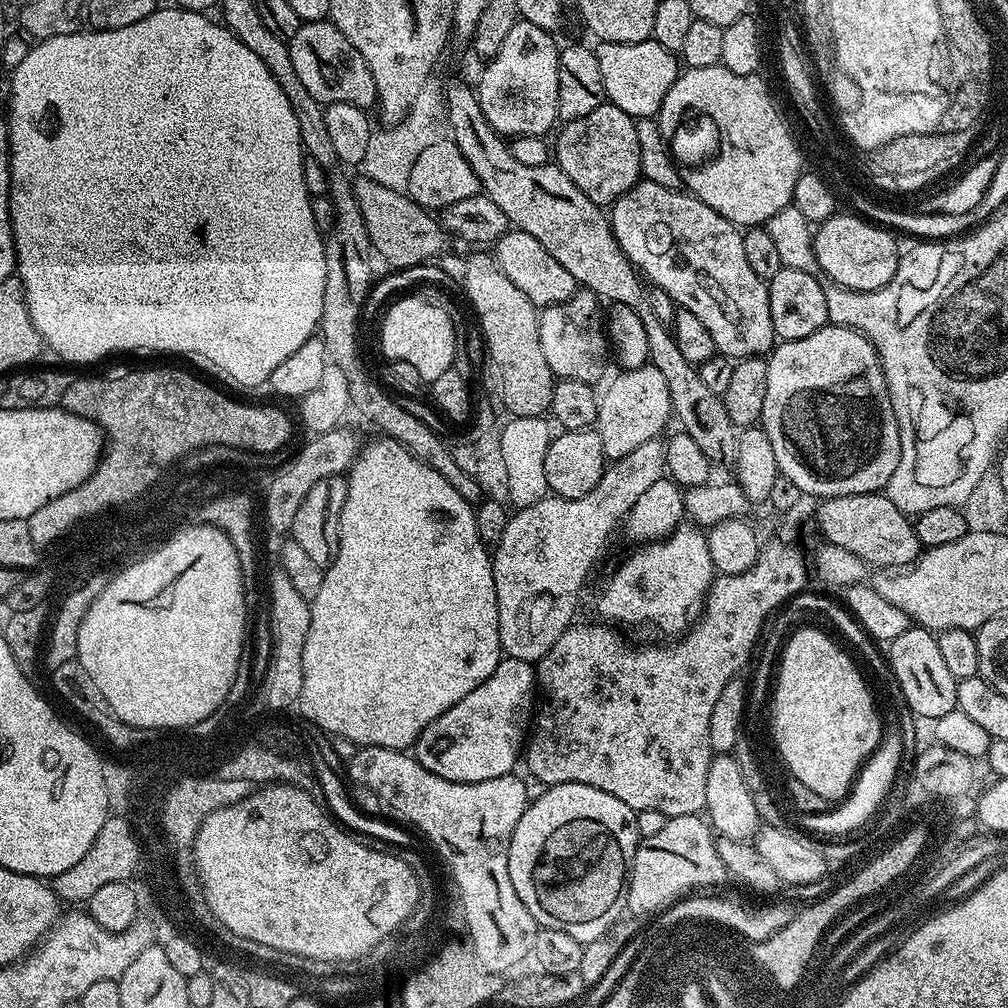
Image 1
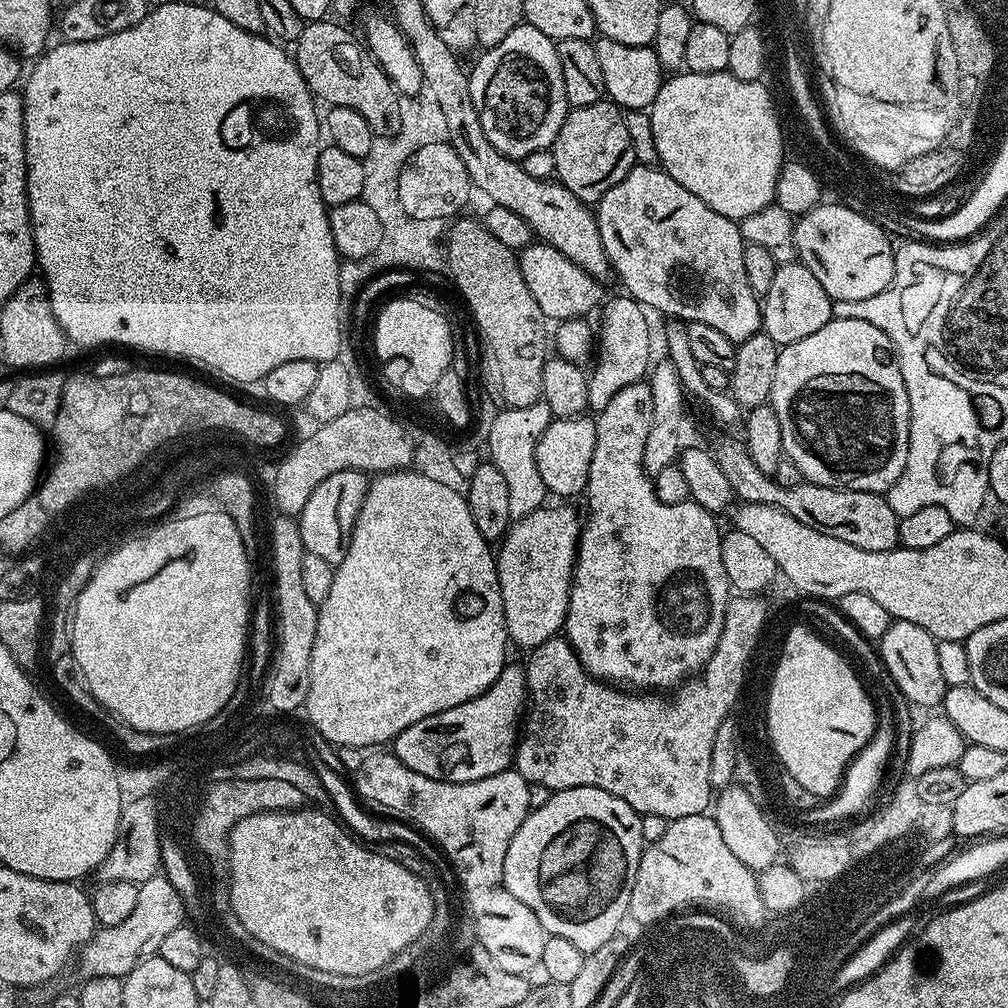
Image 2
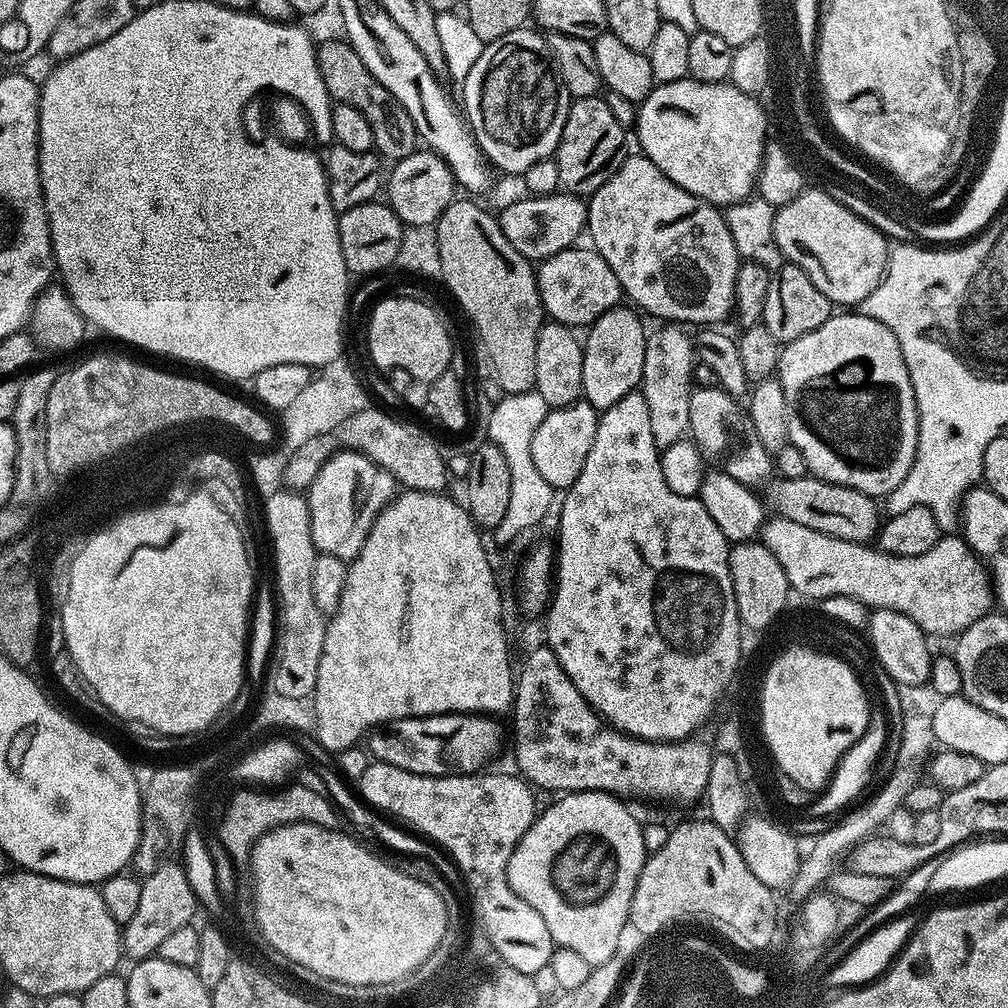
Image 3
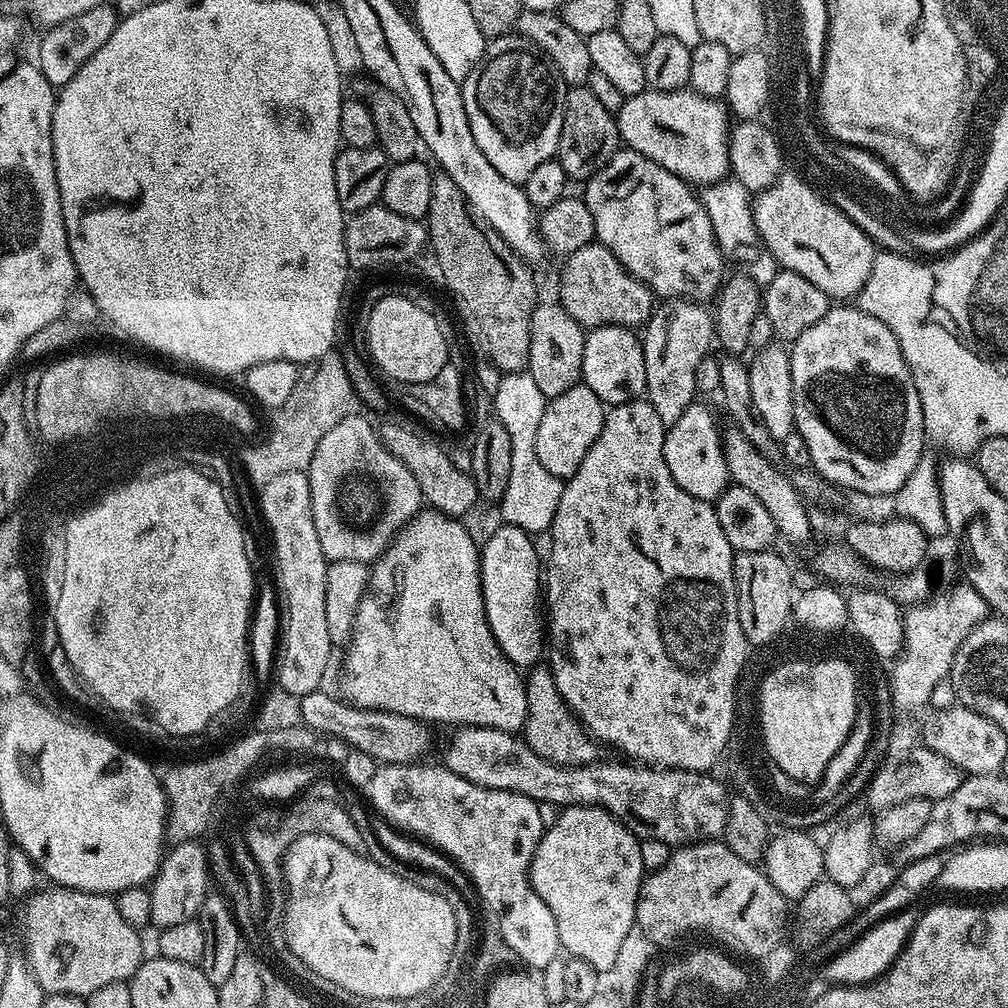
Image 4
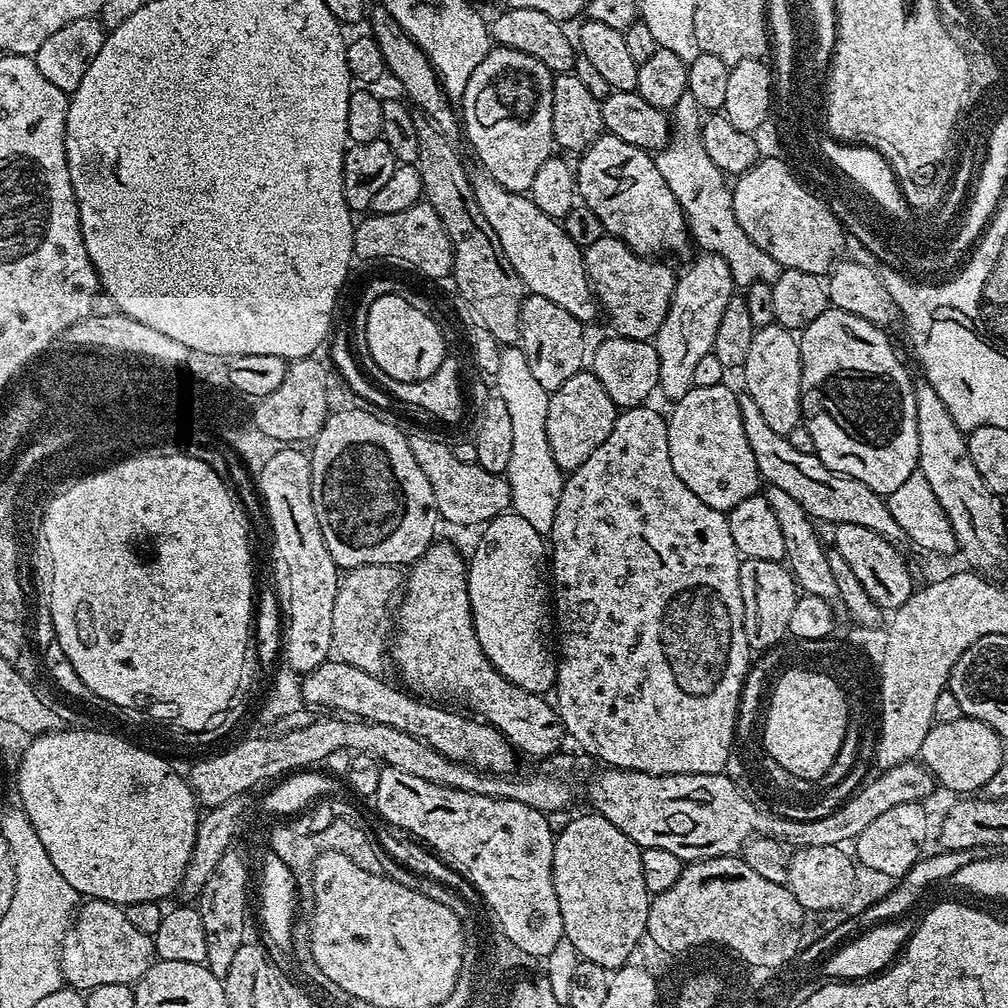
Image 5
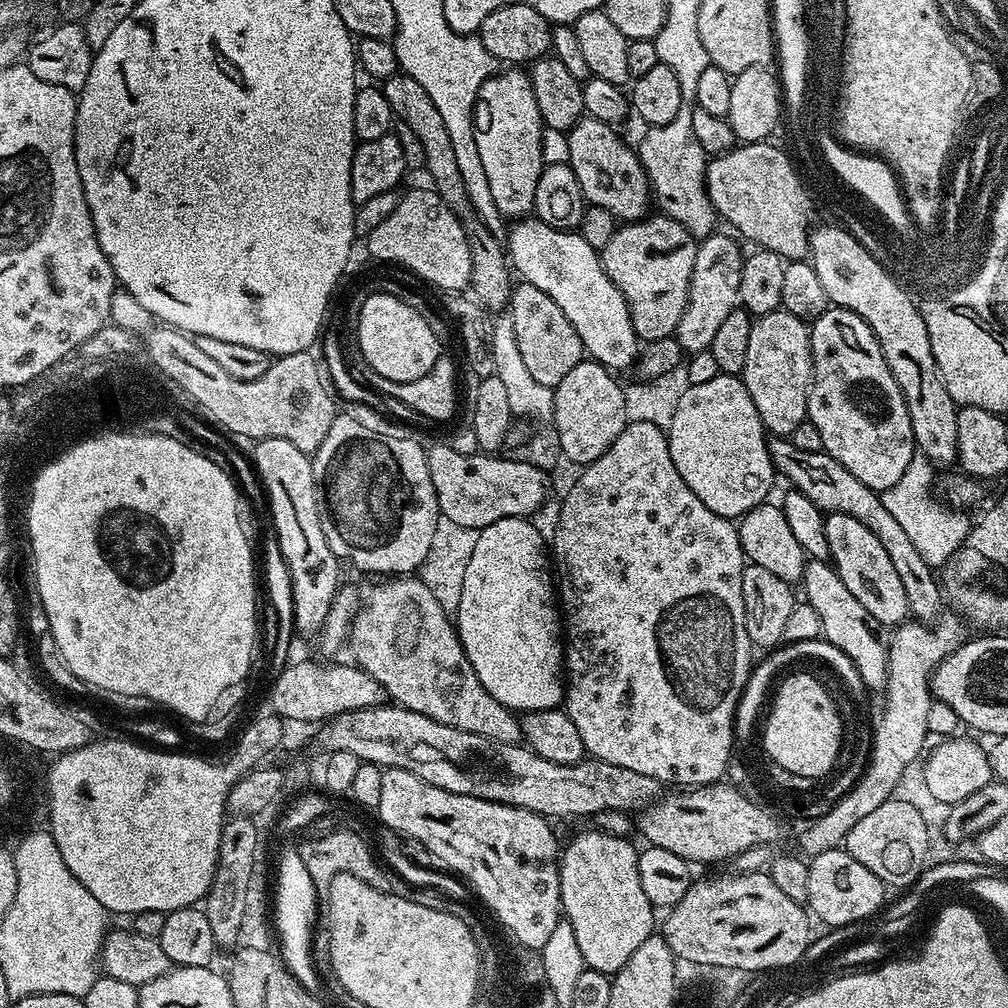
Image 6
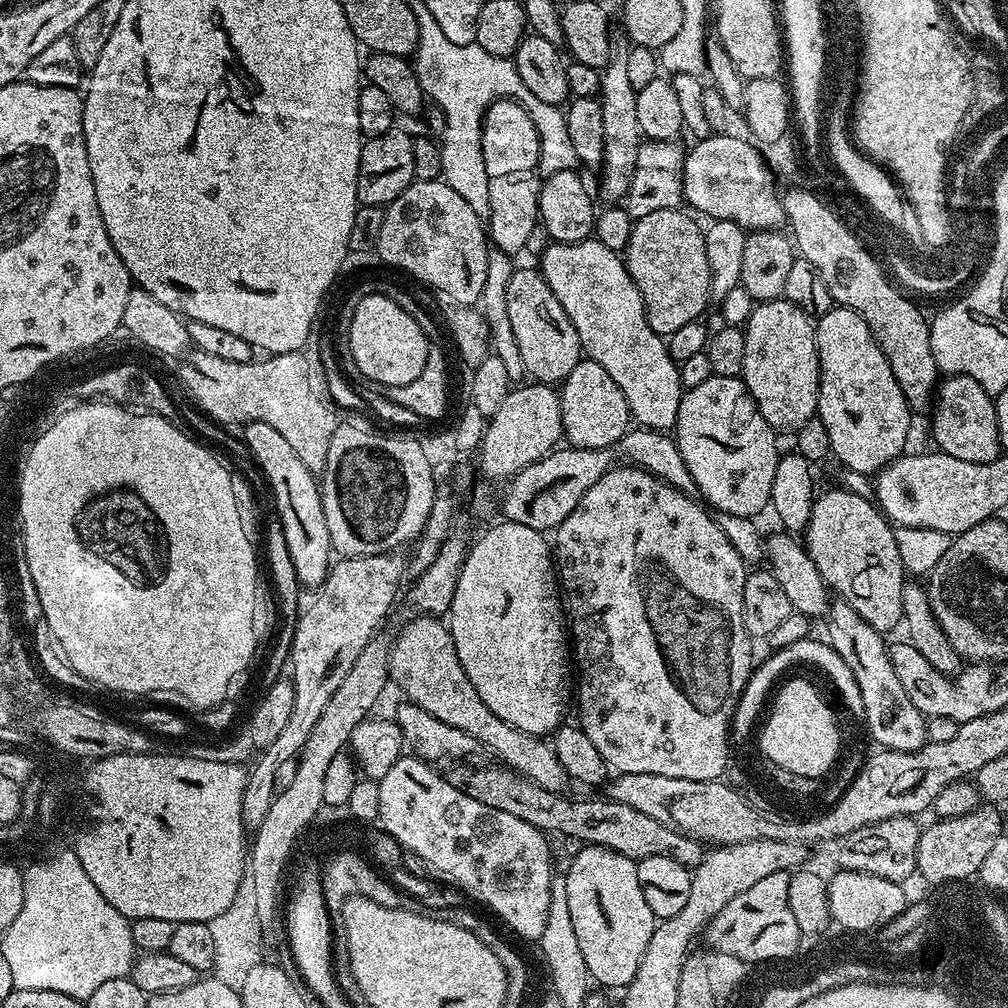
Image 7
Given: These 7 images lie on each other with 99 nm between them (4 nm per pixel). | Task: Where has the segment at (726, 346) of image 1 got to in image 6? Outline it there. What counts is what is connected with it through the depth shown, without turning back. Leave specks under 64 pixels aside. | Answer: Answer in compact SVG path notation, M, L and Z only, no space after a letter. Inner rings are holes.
M587 114L568 131L568 165L574 170L588 204L610 210L620 222L635 222L649 215L650 189L644 161L616 133L613 125Z

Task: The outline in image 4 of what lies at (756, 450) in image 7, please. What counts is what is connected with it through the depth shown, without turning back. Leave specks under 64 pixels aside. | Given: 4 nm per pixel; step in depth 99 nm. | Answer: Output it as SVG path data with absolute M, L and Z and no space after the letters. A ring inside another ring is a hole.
M693 402L684 411L678 422L667 425L664 434L662 454L666 458L667 469L682 490L696 499L715 502L730 486L728 457L724 451L722 427L716 416L701 402Z

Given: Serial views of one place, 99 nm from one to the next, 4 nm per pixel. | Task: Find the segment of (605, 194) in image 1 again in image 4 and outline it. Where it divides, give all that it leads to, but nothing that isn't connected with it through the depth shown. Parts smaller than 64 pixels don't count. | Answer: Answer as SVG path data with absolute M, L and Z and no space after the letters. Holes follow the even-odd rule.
M572 86L564 93L564 117L562 134L558 134L555 159L559 160L562 170L566 170L569 181L587 182L621 147L620 131L613 112L606 110L587 86Z

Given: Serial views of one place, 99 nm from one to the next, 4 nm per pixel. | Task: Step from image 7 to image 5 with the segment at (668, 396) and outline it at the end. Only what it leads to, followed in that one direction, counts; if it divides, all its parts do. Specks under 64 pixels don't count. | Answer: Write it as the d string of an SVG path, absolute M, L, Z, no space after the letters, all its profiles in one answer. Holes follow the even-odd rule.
M487 174L471 177L474 198L478 198L478 206L482 214L486 214L486 222L494 234L498 234L498 242L502 242L502 250L506 250L506 258L510 258L510 266L518 270L518 278L522 278L525 289L531 295L550 298L574 314L582 322L589 322L598 316L598 301L592 294L592 284L588 281L584 254L578 245L566 234L563 223L538 210L534 206L531 195L523 192L511 192L503 188L494 178Z

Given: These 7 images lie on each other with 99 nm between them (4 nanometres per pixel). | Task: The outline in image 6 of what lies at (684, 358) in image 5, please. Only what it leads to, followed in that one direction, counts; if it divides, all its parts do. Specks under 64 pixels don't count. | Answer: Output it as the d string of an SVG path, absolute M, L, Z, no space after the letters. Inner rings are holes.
M717 230L711 236L703 237L696 245L690 294L686 310L682 310L682 322L678 322L674 333L683 351L688 354L709 351L714 342L714 334L722 327L726 314L730 314L740 303L738 286L742 282L745 253L740 252L741 241L735 235L723 236L722 232Z

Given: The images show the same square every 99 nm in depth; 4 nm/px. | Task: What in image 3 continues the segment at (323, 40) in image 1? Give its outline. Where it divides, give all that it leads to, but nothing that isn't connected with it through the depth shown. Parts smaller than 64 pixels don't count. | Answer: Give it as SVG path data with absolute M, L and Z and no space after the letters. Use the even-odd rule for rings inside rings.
M328 40L316 49L318 66L322 80L326 82L328 95L335 103L354 106L366 114L366 122L370 122L370 130L374 130L375 151L385 161L395 162L414 154L418 151L418 137L410 114L406 114L398 98L394 98L394 94L390 94L390 90L386 90L386 86L382 86L382 82L378 82L370 70L366 70L366 62L358 58L351 44L340 40Z

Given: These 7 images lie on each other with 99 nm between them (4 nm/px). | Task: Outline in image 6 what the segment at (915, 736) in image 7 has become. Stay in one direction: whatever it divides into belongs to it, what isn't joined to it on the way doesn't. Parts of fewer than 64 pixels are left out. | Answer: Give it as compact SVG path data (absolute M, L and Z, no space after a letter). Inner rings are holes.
M808 560L805 563L802 587L803 599L814 606L814 611L818 614L823 639L838 646L854 662L865 689L883 689L888 682L888 644L880 641L870 610L866 610L866 606L862 606L862 602L858 602L858 598L850 594L846 582L842 582L831 563L823 560Z

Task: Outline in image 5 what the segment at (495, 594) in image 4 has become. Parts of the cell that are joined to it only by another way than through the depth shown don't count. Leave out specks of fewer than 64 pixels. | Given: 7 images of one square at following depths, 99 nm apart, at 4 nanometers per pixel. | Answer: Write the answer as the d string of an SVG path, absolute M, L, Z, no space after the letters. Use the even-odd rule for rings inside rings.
M514 511L483 525L468 566L468 593L478 642L490 662L514 686L548 694L556 683L554 601L550 595L550 552L545 537Z

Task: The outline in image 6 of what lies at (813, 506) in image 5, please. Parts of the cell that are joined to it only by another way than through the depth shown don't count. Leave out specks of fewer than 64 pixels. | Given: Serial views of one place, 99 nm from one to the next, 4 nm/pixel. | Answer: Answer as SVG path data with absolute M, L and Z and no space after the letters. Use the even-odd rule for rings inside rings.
M788 438L769 439L768 449L777 473L783 479L785 476L795 491L806 494L806 498L810 498L810 502L814 502L814 506L818 506L821 512L850 514L850 518L858 518L858 522L862 522L866 530L874 530L874 534L882 542L882 547L886 549L886 554L890 554L894 571L902 581L902 587L906 589L906 602L913 621L931 626L941 619L946 601L937 573L928 565L926 558L918 554L900 523L890 515L890 510L882 506L881 493L866 486L866 482L858 482L858 478L854 478L854 474L850 474L850 470L846 470L846 466L842 466L842 462L835 460L829 452L806 454L798 450Z

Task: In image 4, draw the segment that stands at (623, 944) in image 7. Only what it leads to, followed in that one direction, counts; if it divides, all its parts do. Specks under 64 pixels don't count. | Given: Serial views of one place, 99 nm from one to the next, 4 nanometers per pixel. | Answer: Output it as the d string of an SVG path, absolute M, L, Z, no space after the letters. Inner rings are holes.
M582 806L565 808L554 826L545 828L528 867L528 881L532 889L550 906L554 926L558 926L560 947L569 957L577 956L590 962L602 974L614 966L622 942L633 935L636 923L636 903L640 884L646 873L642 866L640 840L626 825L609 814L605 808Z

